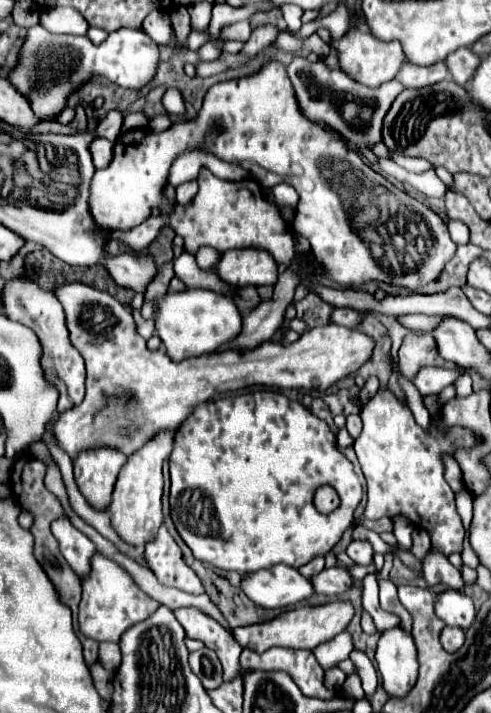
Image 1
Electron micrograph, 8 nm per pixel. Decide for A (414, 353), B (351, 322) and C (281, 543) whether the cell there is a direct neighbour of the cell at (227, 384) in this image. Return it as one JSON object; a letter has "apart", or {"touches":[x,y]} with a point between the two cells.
{"A":"apart","B":{"touches":[342,326]},"C":{"touches":[194,409]}}

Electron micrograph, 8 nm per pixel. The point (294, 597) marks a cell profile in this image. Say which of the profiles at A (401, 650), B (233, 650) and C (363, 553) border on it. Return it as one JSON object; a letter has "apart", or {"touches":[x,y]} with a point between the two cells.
{"A":"apart","B":"apart","C":"apart"}

